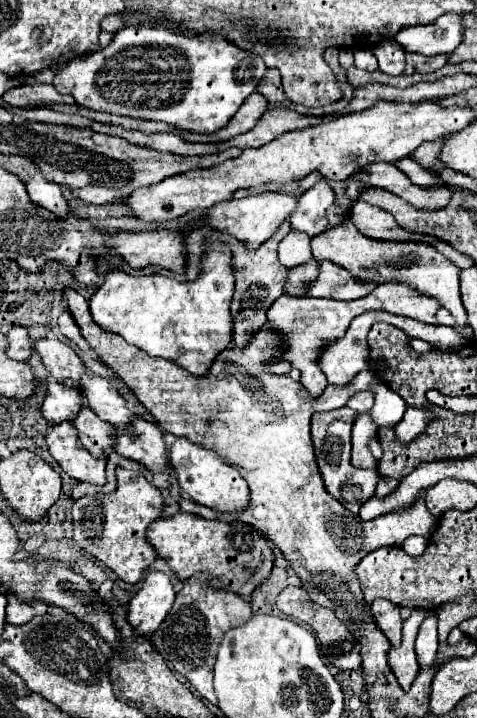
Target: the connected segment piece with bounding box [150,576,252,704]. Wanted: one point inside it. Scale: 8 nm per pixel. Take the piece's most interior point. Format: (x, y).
(189, 638)

